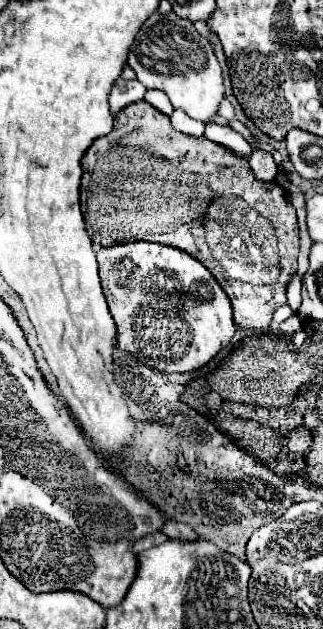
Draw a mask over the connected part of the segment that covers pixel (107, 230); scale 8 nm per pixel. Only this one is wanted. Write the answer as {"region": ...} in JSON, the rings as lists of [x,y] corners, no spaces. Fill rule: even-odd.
{"region":[[[146,101],[124,107],[114,119],[114,129],[90,145],[82,165],[86,167],[82,167],[80,209],[88,235],[96,245],[112,247],[130,241],[150,241],[176,247],[206,263],[206,269],[230,297],[236,331],[239,328],[252,329],[257,334],[269,331],[274,311],[286,303],[286,283],[297,273],[300,241],[296,211],[274,181],[256,181],[246,159],[232,155],[206,137],[178,133],[170,125],[170,117]],[[218,195],[242,195],[258,215],[266,215],[274,223],[274,231],[278,231],[278,255],[282,257],[282,283],[234,283],[210,259],[210,243],[202,241],[202,219],[206,199],[218,199]]]}

